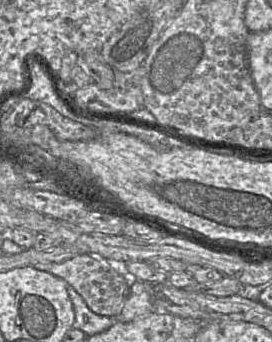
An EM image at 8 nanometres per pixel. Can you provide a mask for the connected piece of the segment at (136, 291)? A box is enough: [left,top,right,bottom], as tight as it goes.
[114,279,154,323]

